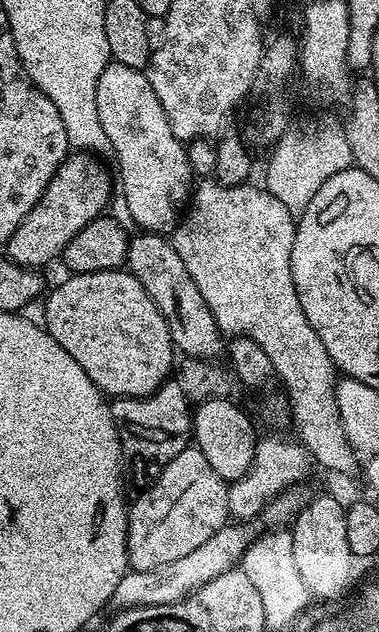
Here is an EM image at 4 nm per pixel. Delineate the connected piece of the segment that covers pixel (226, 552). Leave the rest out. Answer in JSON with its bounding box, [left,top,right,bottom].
[112,520,259,612]

